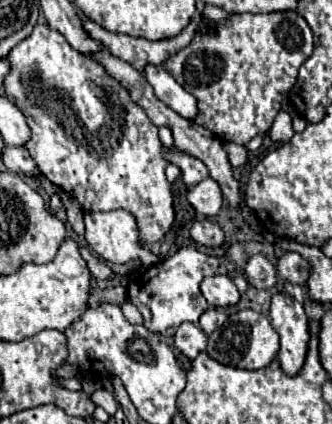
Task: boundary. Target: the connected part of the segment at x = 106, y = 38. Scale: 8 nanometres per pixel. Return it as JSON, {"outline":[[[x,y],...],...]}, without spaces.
{"outline":[[[81,16],[81,26],[85,28],[87,36],[93,36],[93,40],[97,40],[111,56],[117,56],[119,60],[125,60],[127,64],[131,64],[133,68],[137,68],[137,72],[143,74],[147,64],[155,64],[161,66],[169,56],[177,54],[181,48],[185,48],[191,38],[193,32],[199,32],[199,16],[175,38],[167,38],[167,40],[159,40],[159,42],[151,42],[145,38],[133,38],[127,34],[115,34],[109,32],[105,28],[101,28],[97,22],[89,20],[87,16]]]}

